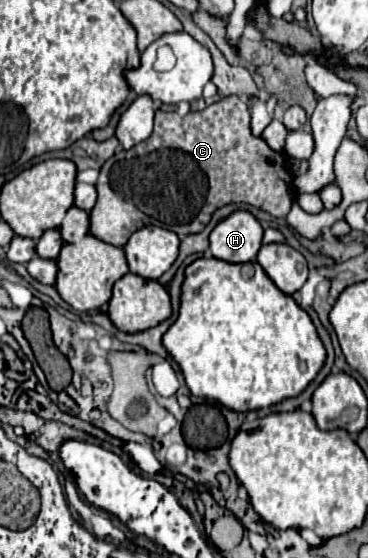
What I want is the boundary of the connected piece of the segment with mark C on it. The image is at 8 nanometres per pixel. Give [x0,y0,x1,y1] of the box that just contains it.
[90,96,296,248]

